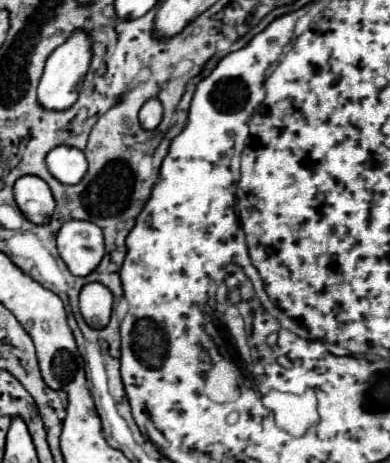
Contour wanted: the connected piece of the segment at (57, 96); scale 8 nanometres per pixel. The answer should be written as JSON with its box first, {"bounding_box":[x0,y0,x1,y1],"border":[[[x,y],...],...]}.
{"bounding_box":[37,31,93,111],"border":[[[73,31],[73,35],[63,45],[59,45],[49,55],[49,59],[45,63],[45,73],[43,73],[39,89],[37,89],[39,103],[45,109],[55,109],[55,111],[71,107],[75,103],[75,99],[77,99],[83,77],[85,77],[85,73],[89,69],[91,57],[93,57],[93,37],[89,35],[89,31]]]}

